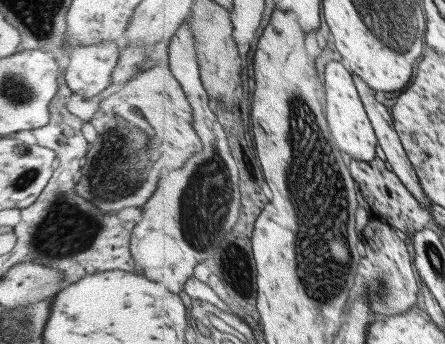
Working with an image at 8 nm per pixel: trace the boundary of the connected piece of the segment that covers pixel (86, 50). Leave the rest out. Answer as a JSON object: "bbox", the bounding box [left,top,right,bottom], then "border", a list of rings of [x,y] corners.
{"bbox":[65,43,117,97],"border":[[[97,43],[75,47],[69,51],[69,65],[65,69],[67,87],[81,97],[95,97],[110,83],[110,75],[117,63],[115,43]]]}

